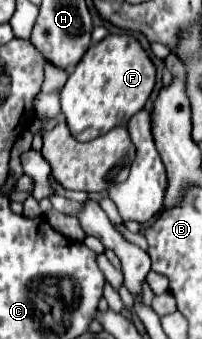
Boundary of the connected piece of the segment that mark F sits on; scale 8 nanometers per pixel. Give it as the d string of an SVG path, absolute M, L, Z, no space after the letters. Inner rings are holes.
M107 35L103 41L91 45L77 67L71 71L67 85L63 85L61 111L67 119L69 131L77 141L91 141L99 135L105 135L113 127L127 125L127 121L139 113L149 101L149 95L155 89L157 73L147 51L141 43L127 35Z

